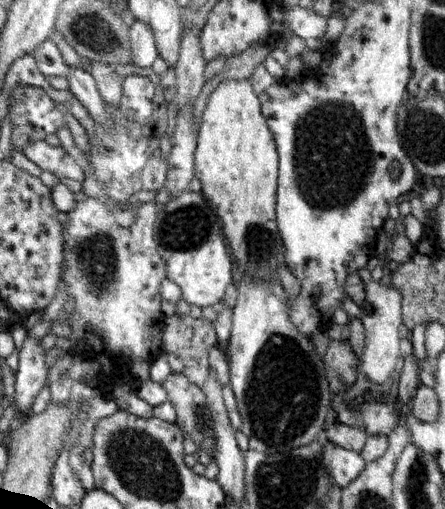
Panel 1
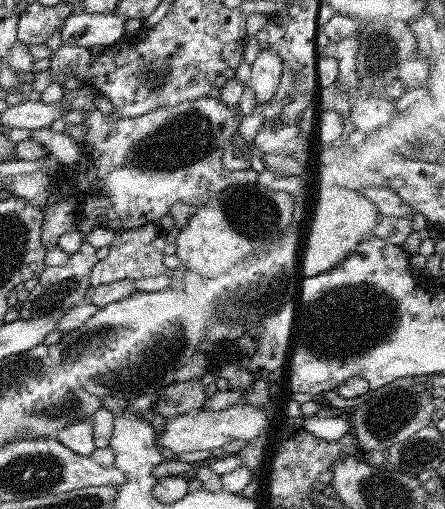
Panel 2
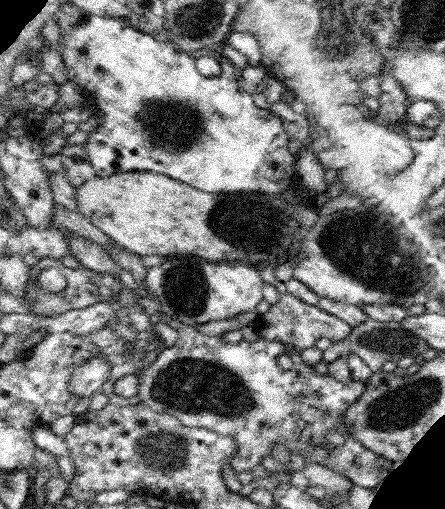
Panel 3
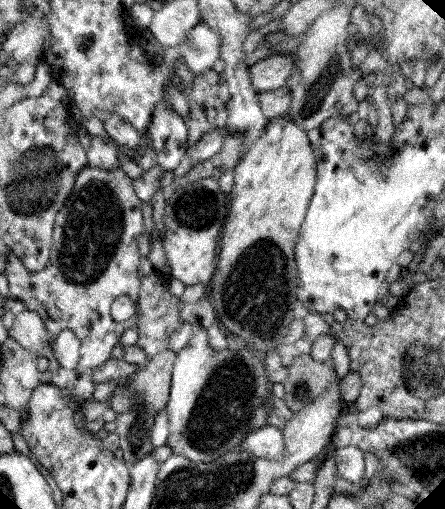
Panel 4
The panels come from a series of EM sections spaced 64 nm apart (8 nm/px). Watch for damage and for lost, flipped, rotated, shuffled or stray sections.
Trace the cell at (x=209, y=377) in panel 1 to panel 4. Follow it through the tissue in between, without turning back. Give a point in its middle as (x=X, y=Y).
(x=143, y=472)

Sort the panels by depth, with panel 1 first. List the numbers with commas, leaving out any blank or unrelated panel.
1, 2, 3, 4

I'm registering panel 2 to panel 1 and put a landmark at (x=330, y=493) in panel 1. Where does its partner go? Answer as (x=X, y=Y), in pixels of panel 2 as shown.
(x=44, y=427)

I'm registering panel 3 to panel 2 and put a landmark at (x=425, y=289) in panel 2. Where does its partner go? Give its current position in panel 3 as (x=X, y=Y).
(x=95, y=103)

